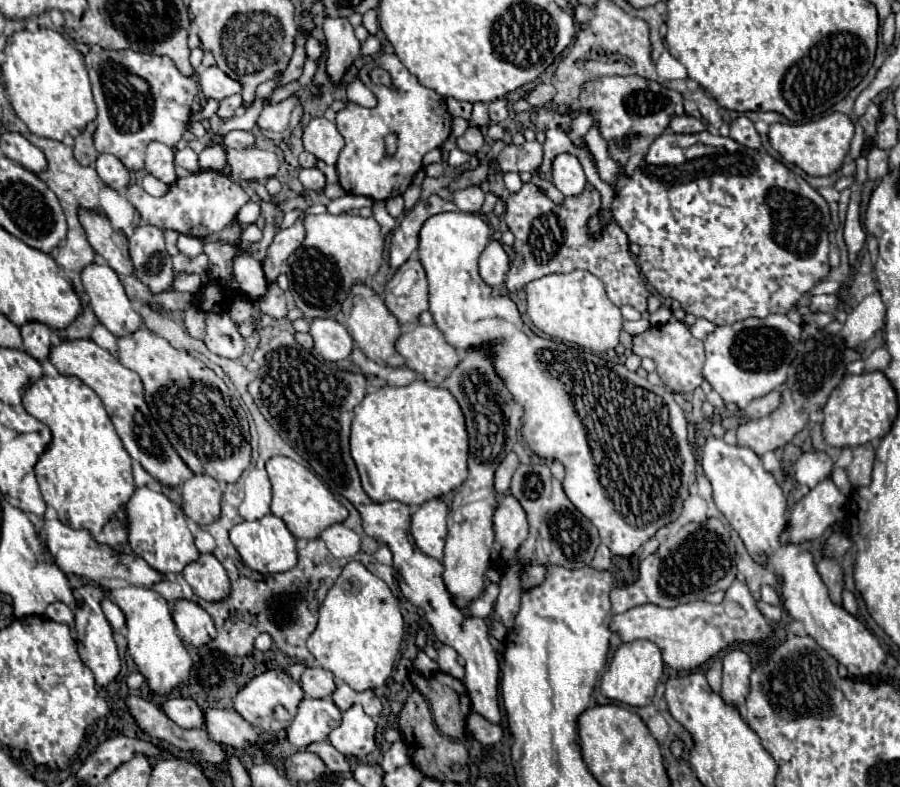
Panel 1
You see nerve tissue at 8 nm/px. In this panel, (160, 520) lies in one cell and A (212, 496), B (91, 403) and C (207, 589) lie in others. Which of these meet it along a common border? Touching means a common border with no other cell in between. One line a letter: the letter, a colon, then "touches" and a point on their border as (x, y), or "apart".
A: touches (184, 513)
B: touches (128, 518)
C: touches (190, 563)

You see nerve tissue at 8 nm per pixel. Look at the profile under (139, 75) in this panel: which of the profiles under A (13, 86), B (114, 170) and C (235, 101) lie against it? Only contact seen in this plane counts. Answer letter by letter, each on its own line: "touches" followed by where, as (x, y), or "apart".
A: touches (97, 110)
B: touches (118, 159)
C: apart

